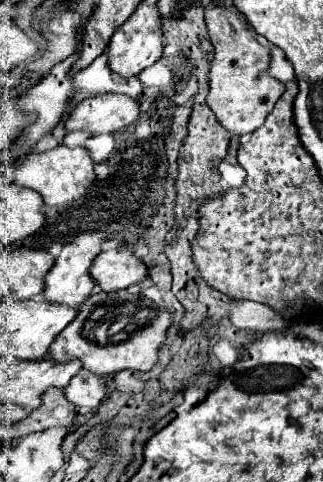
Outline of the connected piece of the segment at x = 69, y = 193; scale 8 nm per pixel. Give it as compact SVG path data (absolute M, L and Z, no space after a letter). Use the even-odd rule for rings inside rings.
M60 144L58 148L48 152L42 152L42 154L32 152L32 156L24 156L16 166L10 168L10 176L18 186L38 192L44 204L58 206L64 202L78 200L86 194L86 188L94 180L94 164L96 162L88 156L86 148L68 148Z

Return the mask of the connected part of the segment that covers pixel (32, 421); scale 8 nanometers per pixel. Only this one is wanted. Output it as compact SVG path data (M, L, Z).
M50 388L42 396L42 404L32 410L22 422L12 424L12 438L22 438L52 426L72 426L76 418L74 404L70 404L60 388Z

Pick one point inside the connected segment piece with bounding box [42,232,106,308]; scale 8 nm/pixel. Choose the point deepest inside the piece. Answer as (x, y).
(69, 284)

